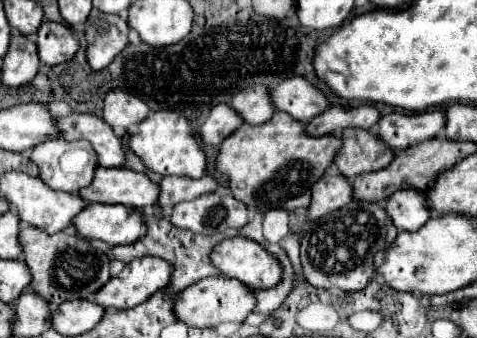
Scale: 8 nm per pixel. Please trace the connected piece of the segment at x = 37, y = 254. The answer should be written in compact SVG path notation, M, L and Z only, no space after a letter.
M23 225L19 229L19 243L23 247L23 261L27 263L33 277L27 289L51 305L61 305L63 301L71 299L91 299L91 295L109 281L109 255L95 251L95 247L79 235L47 235L45 231Z

